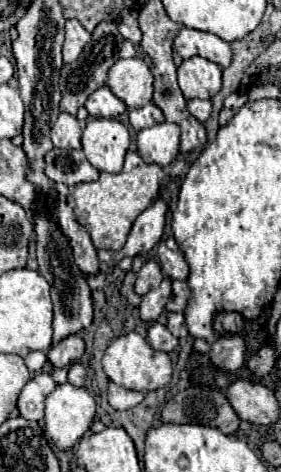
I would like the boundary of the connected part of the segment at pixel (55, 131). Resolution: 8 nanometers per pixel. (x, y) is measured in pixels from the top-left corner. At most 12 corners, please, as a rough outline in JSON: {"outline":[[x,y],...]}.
{"outline":[[61,112],[51,126],[55,148],[81,148],[81,126]]}

